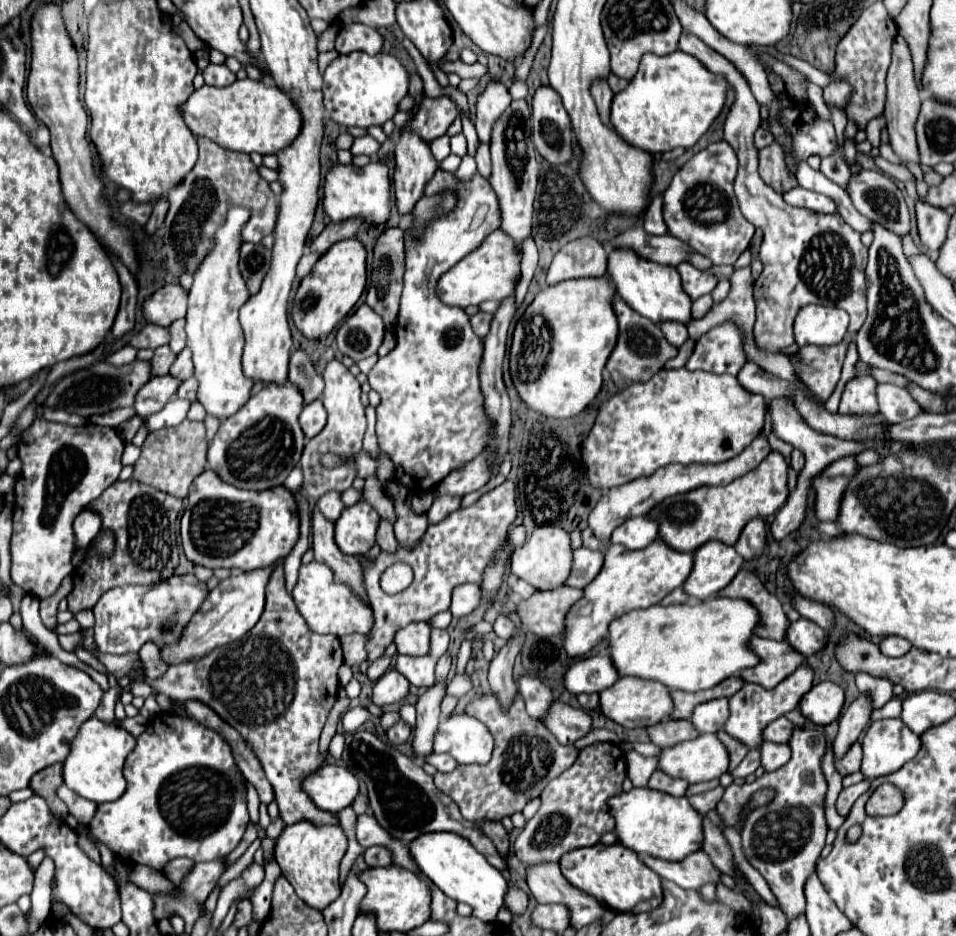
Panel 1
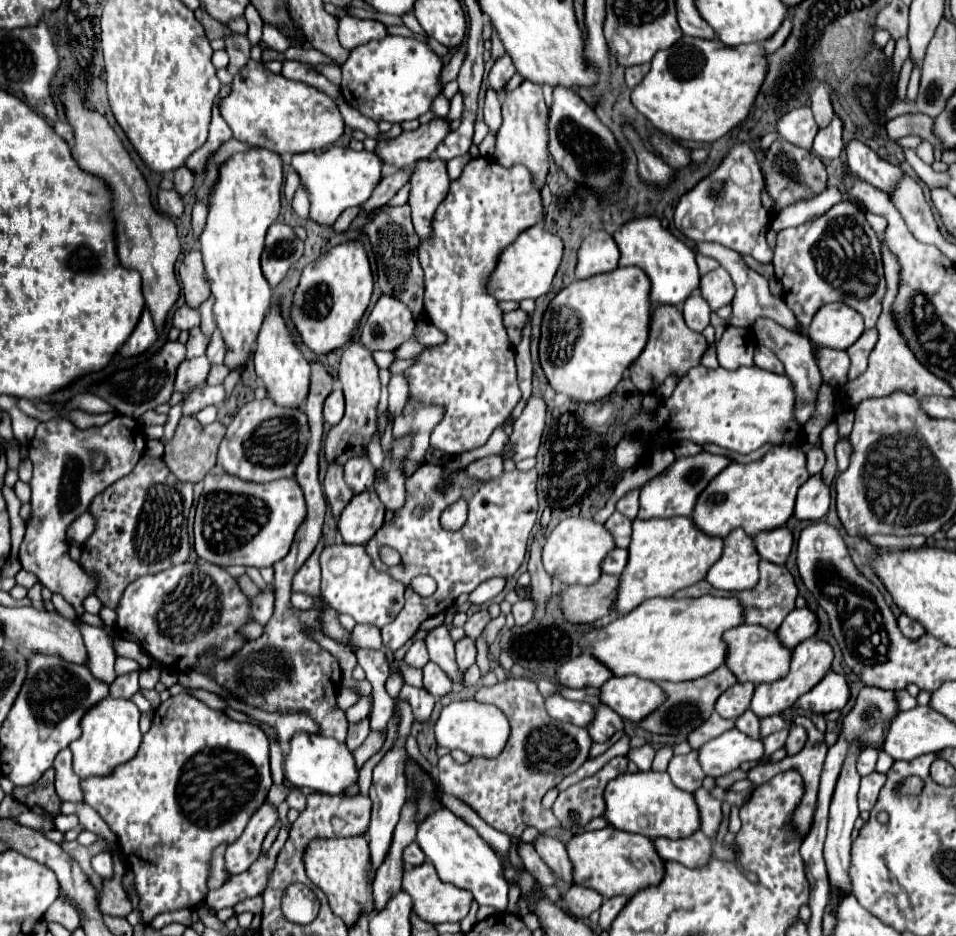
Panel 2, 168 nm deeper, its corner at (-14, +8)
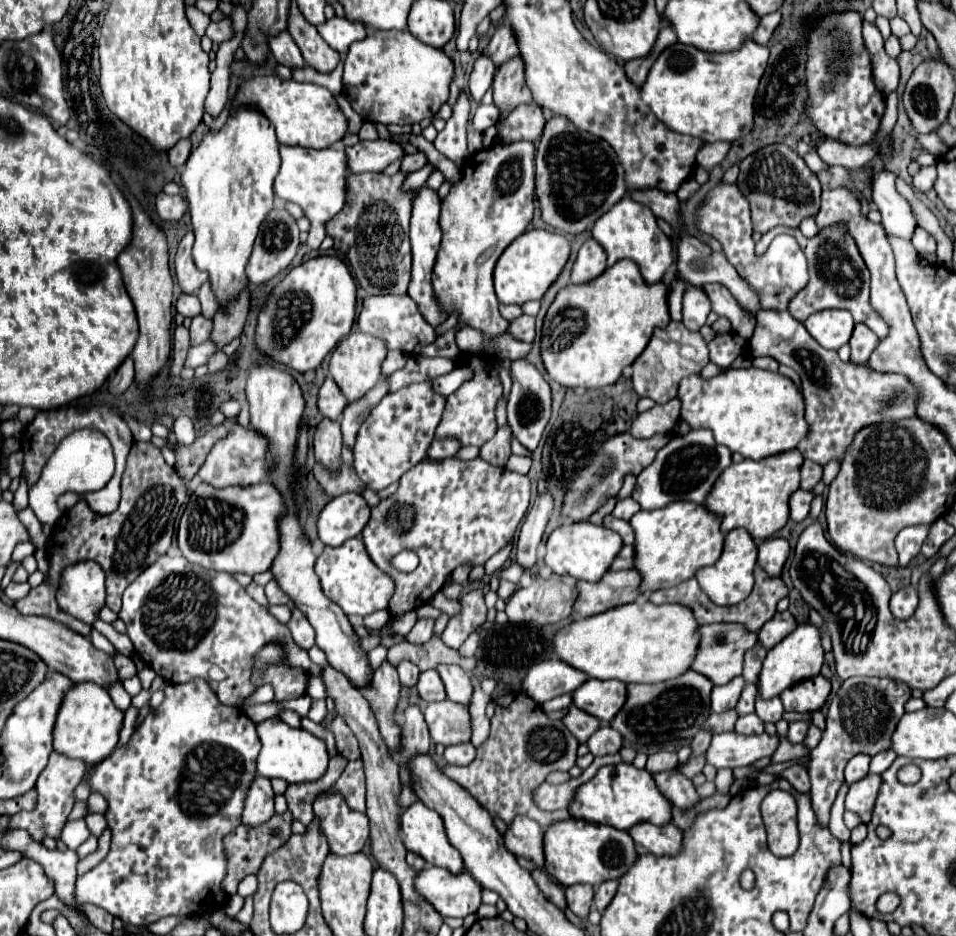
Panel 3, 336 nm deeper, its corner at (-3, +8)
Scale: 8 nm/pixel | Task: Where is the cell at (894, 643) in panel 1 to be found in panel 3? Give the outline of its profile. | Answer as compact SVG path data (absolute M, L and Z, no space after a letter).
M903 587L891 597L891 613L897 619L909 619L913 611L917 609L917 589L915 587Z

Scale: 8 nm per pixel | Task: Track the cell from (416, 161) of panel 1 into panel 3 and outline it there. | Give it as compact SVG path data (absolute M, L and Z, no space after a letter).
M423 185L421 189L417 189L417 195L413 197L411 231L409 231L411 251L413 251L413 277L411 277L411 283L409 283L409 297L417 303L423 319L427 323L431 323L433 327L437 327L439 323L445 321L445 315L441 315L441 311L437 311L437 303L433 303L433 287L431 287L431 269L433 269L433 263L435 263L437 247L441 243L441 229L437 227L439 203L441 201L439 201L437 191L429 189L427 185Z

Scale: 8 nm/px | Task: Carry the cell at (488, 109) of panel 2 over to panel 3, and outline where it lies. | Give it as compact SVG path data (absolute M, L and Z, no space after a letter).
M481 55L481 57L475 61L473 73L471 73L471 77L469 77L469 93L471 93L471 97L473 97L477 103L481 103L485 91L491 87L493 75L495 75L493 63L489 63L489 59L485 59L485 55Z

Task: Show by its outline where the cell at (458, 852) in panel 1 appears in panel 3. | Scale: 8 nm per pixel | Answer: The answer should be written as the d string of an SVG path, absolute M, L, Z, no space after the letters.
M413 803L401 817L401 839L407 851L421 855L429 865L443 867L453 875L465 871L463 859L455 847L451 847L443 821L439 813L425 807L423 803Z

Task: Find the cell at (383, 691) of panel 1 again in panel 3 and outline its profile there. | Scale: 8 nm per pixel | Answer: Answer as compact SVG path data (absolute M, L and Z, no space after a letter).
M421 619L415 623L415 627L405 635L407 643L411 645L423 645L431 639L431 631L433 631L433 619Z

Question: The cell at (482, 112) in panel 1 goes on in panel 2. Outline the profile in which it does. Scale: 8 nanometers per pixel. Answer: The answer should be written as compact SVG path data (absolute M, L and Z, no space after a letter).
M504 53L494 65L492 65L492 69L490 69L490 73L488 73L488 81L490 81L490 87L500 95L500 97L504 97L504 85L506 85L506 81L512 77L516 73L516 67L514 67L514 63L512 63L512 59L508 57L508 53Z

